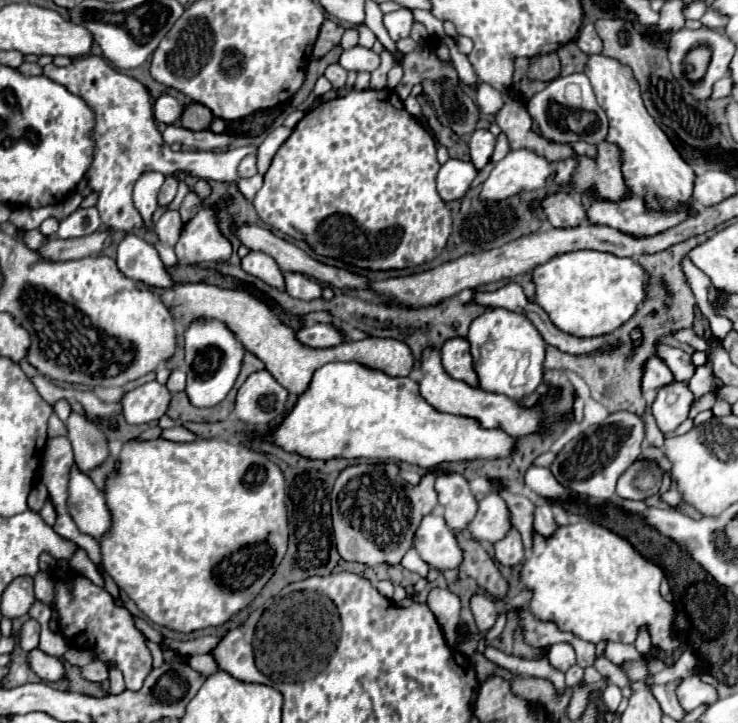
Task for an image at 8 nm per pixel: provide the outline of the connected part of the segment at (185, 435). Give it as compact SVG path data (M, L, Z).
M173 426L169 430L163 430L161 434L165 440L171 440L171 442L189 442L189 440L195 440L195 436L191 432L187 432L183 426Z

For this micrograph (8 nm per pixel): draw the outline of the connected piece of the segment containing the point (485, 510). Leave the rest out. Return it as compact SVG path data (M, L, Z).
M491 488L481 500L479 500L479 510L477 516L473 520L473 526L469 526L469 532L473 538L477 538L479 542L499 542L501 538L505 538L509 534L509 530L513 528L511 522L511 510L507 506L507 502L499 496L499 492L495 488Z

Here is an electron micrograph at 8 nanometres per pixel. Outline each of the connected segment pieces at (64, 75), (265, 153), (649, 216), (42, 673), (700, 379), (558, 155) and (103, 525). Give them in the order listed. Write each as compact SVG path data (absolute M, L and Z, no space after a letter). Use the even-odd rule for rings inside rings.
M83 56L75 58L69 66L59 68L55 64L47 64L43 68L43 74L51 78L53 82L65 86L69 92L81 96L89 106L95 110L95 154L93 154L93 164L87 172L89 178L89 188L99 192L97 200L97 210L101 216L101 222L105 228L111 230L131 230L135 226L141 226L141 214L133 206L133 184L135 180L147 172L155 170L165 176L175 174L175 172L193 172L197 178L203 180L215 180L215 182L235 182L239 192L253 202L255 194L259 192L263 184L263 176L253 176L253 178L241 178L237 174L239 162L255 152L253 146L247 148L233 148L225 152L201 152L201 150L191 150L191 152L173 152L165 142L161 142L161 134L155 126L153 118L153 106L151 106L151 96L139 80L127 76L125 72L119 72L117 68L109 66L103 58L99 56Z
M279 126L279 128L275 128L275 130L269 132L269 136L265 138L265 142L257 150L257 168L259 168L259 174L265 174L267 172L267 168L271 164L275 152L287 140L289 134L291 134L291 130L285 128L285 126Z
M591 188L589 192L581 194L581 202L587 206L587 218L591 224L597 224L597 226L611 226L623 234L629 234L629 236L635 236L635 238L649 238L649 236L655 236L655 234L661 234L673 226L677 226L679 222L685 220L685 212L679 210L679 212L669 212L669 214L661 214L661 212L653 212L653 210L647 210L645 204L641 202L641 198L637 196L627 196L627 198L621 198L617 202L613 200L601 200L597 190Z
M31 650L29 652L29 666L31 670L45 682L57 682L65 678L65 664L61 658L49 656L41 650Z
M707 358L705 364L695 368L695 372L693 372L691 380L689 380L689 390L693 392L693 398L695 398L693 404L697 404L703 394L711 392L713 380L715 380L715 376L713 376L713 362L711 362L711 358Z
M507 102L495 114L495 122L507 134L511 150L515 150L515 148L537 150L539 154L545 154L545 158L549 158L549 160L561 160L567 156L575 156L575 152L569 146L549 144L545 138L535 134L531 130L533 120L521 102Z
M75 466L69 480L69 512L83 534L101 540L111 530L111 510L105 496L95 488L91 478Z

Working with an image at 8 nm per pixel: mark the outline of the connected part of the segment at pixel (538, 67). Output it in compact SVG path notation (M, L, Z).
M555 52L531 58L529 78L533 80L553 80L559 76L559 58Z

